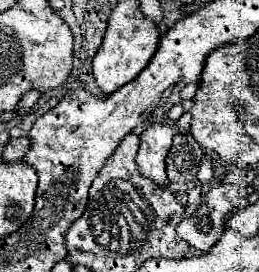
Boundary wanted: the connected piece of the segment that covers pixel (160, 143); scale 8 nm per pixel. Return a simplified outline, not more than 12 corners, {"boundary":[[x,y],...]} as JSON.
{"boundary":[[190,118],[154,122],[140,134],[136,164],[146,178],[168,186],[164,158]]}

